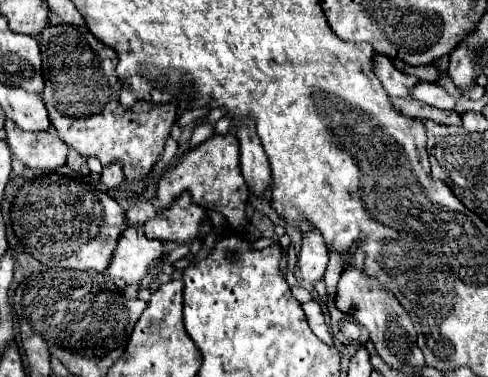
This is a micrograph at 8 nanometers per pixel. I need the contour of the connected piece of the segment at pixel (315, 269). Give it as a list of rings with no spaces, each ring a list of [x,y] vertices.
[[[316,230],[304,234],[302,250],[298,254],[298,264],[300,264],[302,278],[308,284],[316,284],[324,278],[324,270],[328,264],[328,250],[324,246],[324,238],[320,238]]]

